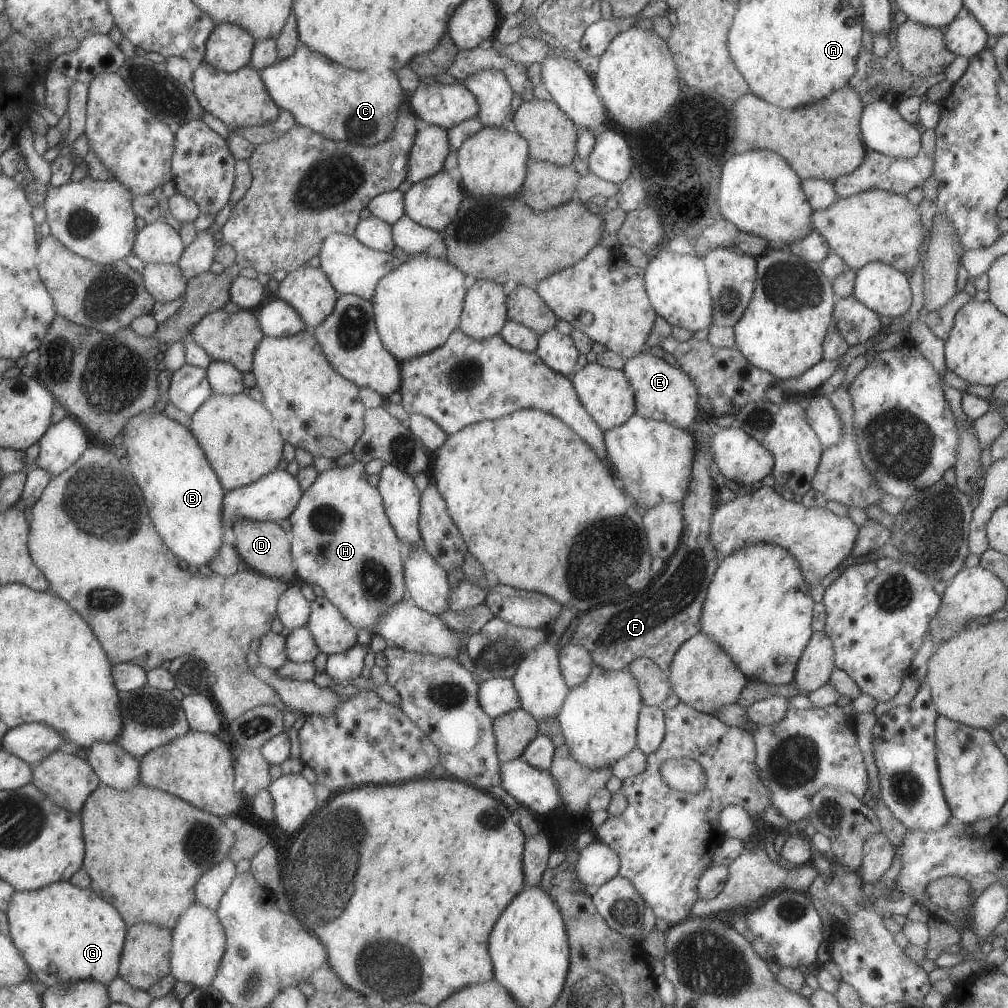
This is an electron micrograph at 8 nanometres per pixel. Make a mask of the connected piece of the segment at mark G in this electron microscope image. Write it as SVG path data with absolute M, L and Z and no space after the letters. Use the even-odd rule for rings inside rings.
M59 881L39 890L16 891L11 897L6 915L9 919L9 936L16 949L22 954L34 980L44 983L46 987L79 981L95 981L107 987L119 975L121 953L128 927L118 910L104 902L90 888L80 889L69 881ZM50 966L56 966L58 972L50 974Z

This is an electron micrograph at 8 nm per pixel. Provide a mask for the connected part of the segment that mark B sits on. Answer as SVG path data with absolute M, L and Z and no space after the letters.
M150 409L126 422L123 434L124 442L120 453L128 455L128 468L146 498L150 518L160 536L164 538L166 546L179 560L186 561L190 569L196 571L196 568L203 565L209 566L210 560L224 546L225 523L222 518L222 504L225 494L216 472L208 462L204 450L192 436L188 425L183 425L176 417L168 418L164 411L155 412Z

